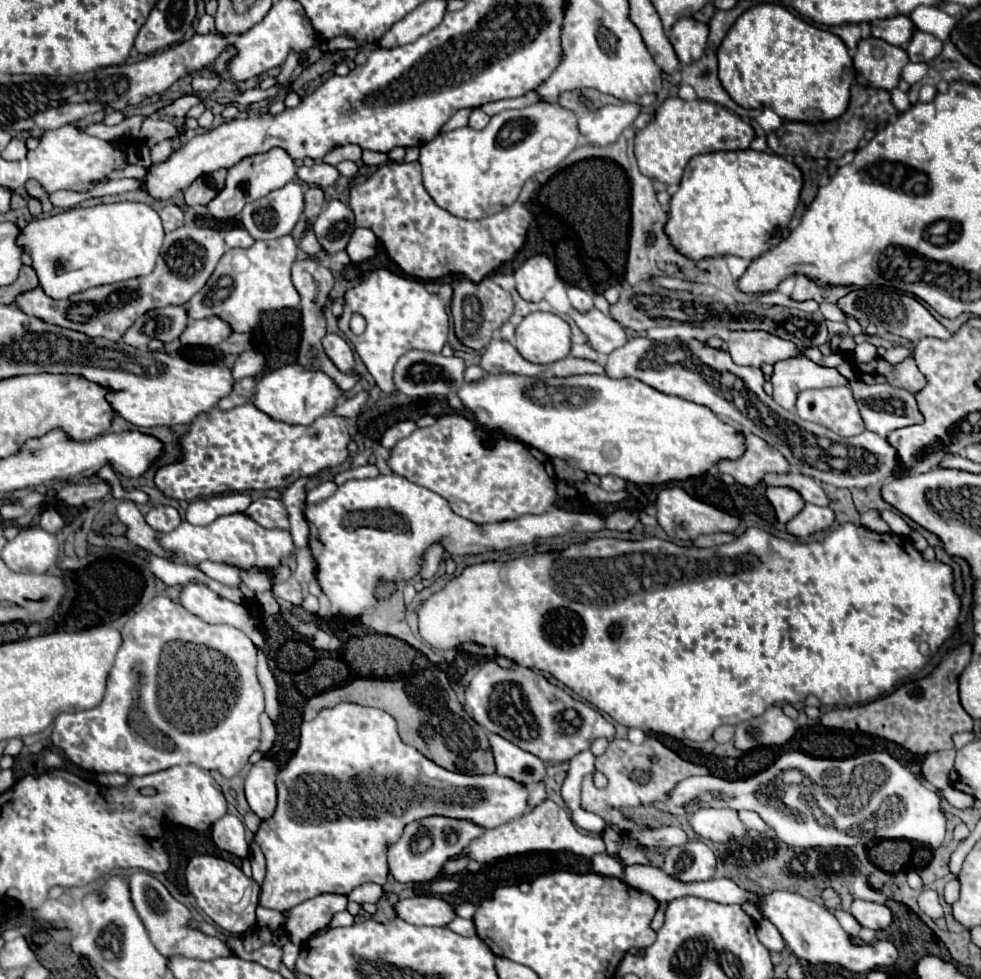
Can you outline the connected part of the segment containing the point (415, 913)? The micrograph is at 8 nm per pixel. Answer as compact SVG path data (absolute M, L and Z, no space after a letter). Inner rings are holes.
M434 895L400 899L394 911L400 919L412 925L426 925L426 927L446 927L456 917L454 907Z

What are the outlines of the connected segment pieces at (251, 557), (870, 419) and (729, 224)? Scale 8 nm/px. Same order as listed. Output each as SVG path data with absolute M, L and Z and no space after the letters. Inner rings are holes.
M244 513L218 517L214 523L204 527L196 527L190 525L188 521L182 521L174 531L162 533L162 537L158 537L158 543L162 545L162 549L172 553L174 563L182 563L190 567L198 567L202 561L214 561L214 563L234 565L238 569L252 569L252 567L274 569L282 563L282 559L292 557L294 553L290 531L266 529Z
M858 383L852 387L852 393L868 431L888 435L894 429L922 423L922 413L914 395L904 389L890 387L888 383Z
M744 149L696 155L690 159L684 171L678 193L672 195L666 233L670 235L674 247L694 261L714 255L736 255L742 259L754 259L788 237L788 225L796 211L802 185L802 171L792 161L786 161L776 153Z

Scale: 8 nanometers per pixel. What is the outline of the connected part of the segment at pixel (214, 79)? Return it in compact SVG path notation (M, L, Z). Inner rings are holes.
M210 73L210 77L194 77L194 91L214 91L220 83L220 77L216 73Z

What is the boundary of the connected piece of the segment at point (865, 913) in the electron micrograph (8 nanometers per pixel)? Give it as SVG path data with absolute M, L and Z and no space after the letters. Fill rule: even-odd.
M856 899L850 907L850 913L860 921L862 927L870 929L886 929L892 923L892 911L886 905L872 903L872 901L860 901Z

